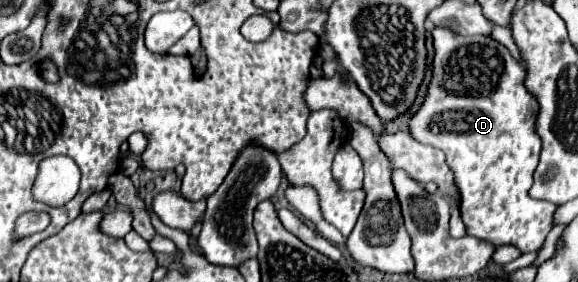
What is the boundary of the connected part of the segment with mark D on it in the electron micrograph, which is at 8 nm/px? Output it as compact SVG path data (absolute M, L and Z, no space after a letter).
M436 27L434 29L434 49L436 49L436 53L434 53L434 69L432 69L432 81L430 81L430 87L428 87L428 97L426 97L424 105L420 107L420 111L412 117L410 133L412 133L412 137L416 141L432 145L432 147L442 149L446 153L446 163L454 171L454 181L458 185L460 213L462 213L462 219L464 219L468 235L478 237L482 241L488 241L488 239L518 239L518 241L488 241L488 243L492 243L494 247L512 245L512 247L518 247L520 253L536 253L542 247L548 231L552 229L552 215L556 211L556 205L552 205L548 201L536 201L536 199L528 197L528 189L532 187L532 173L534 173L534 169L538 165L538 155L540 155L542 141L540 141L540 137L536 133L536 113L540 111L538 109L538 101L524 85L526 69L510 55L510 51L504 45L500 45L498 41L494 41L490 37L460 37L460 35L454 35L454 33L448 35L448 33L444 33L444 29Z

